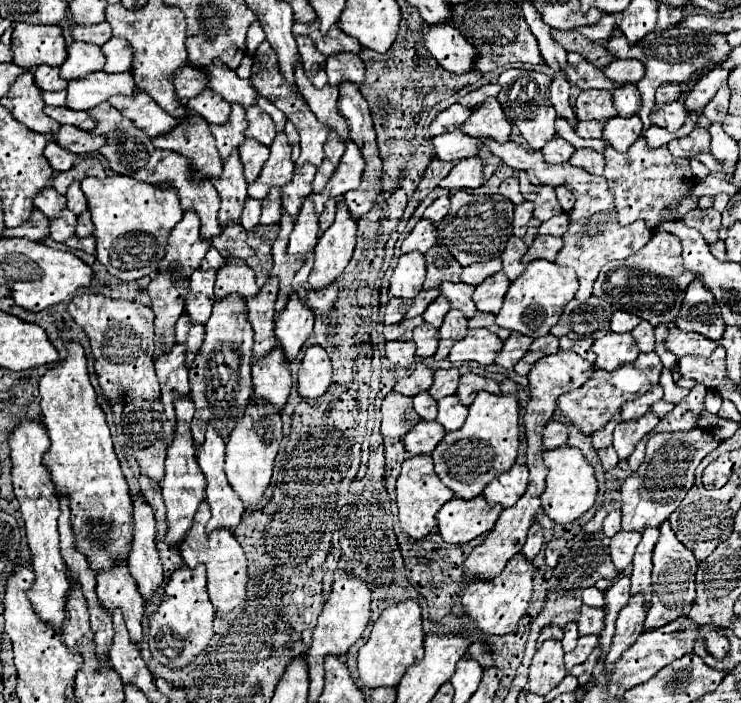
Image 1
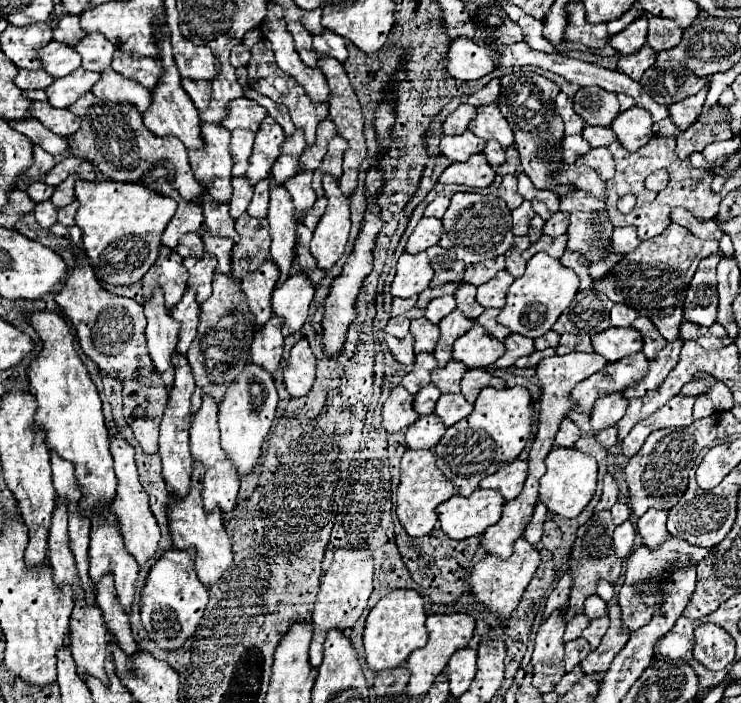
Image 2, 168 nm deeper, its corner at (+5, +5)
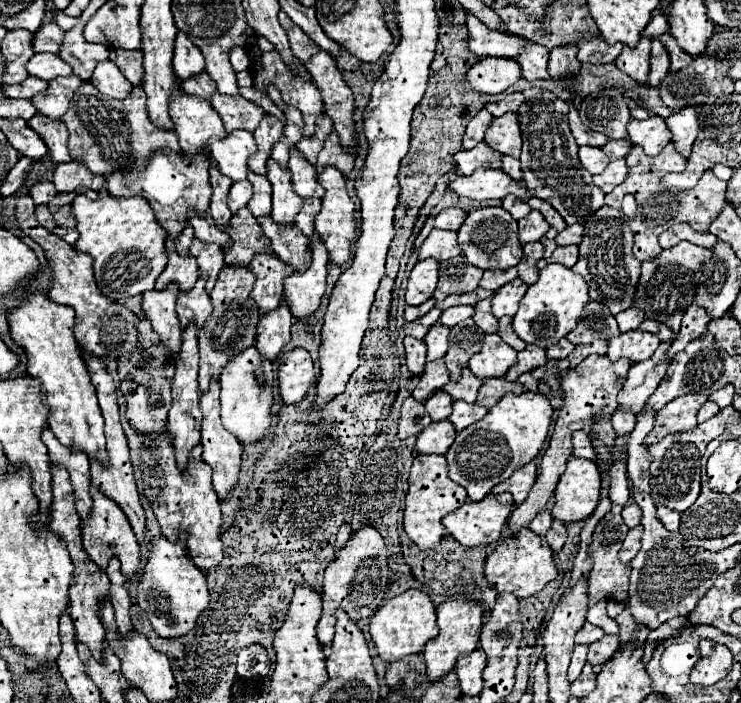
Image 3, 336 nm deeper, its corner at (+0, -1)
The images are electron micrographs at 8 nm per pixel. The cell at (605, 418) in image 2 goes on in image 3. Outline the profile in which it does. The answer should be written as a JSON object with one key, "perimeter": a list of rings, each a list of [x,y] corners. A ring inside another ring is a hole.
{"perimeter":[[[673,339],[661,343],[649,359],[639,361],[629,369],[629,377],[619,391],[619,409],[633,409],[633,413],[639,413],[645,407],[647,399],[653,395],[653,391],[665,377],[669,361],[667,351],[671,343]]]}

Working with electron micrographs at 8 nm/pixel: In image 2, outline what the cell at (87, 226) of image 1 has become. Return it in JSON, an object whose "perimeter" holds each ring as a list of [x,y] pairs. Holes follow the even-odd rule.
{"perimeter":[[[74,201],[72,205],[58,209],[58,221],[60,221],[62,225],[66,225],[66,227],[70,227],[70,225],[76,225],[74,217],[76,217],[76,209],[78,209],[78,205],[80,205],[80,203],[78,203],[78,201]]]}

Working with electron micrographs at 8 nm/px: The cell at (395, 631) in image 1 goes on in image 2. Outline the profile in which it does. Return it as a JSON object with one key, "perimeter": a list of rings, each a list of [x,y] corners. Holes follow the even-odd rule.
{"perimeter":[[[396,589],[382,597],[376,607],[366,617],[364,627],[364,649],[366,649],[366,663],[368,667],[378,673],[382,669],[394,669],[406,661],[406,657],[426,645],[428,633],[424,627],[426,615],[422,607],[422,597],[410,589]]]}

